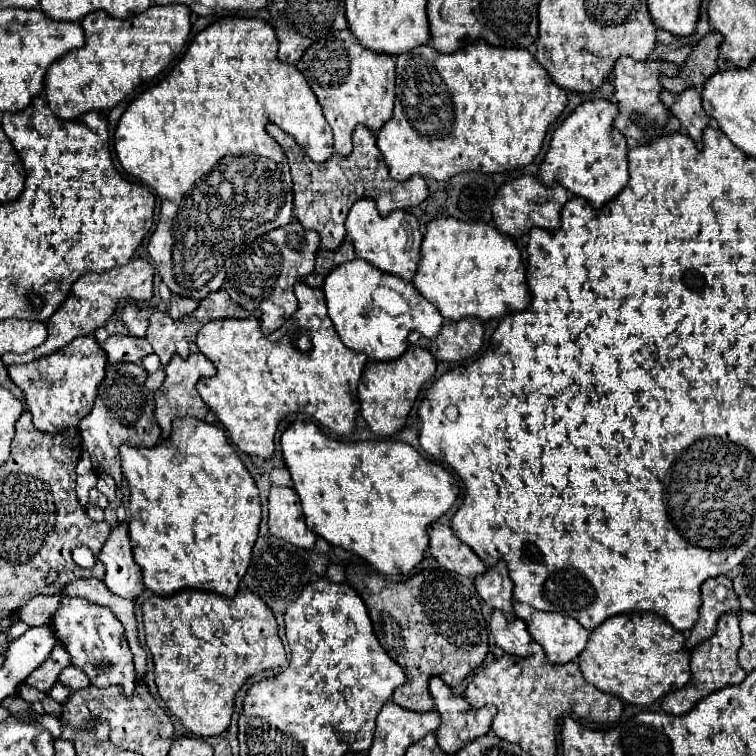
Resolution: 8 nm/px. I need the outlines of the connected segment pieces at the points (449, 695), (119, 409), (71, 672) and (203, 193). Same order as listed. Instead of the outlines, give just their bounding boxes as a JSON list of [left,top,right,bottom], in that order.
[[429,677,497,755],[79,365,159,485],[57,665,89,691],[115,17,333,301]]

